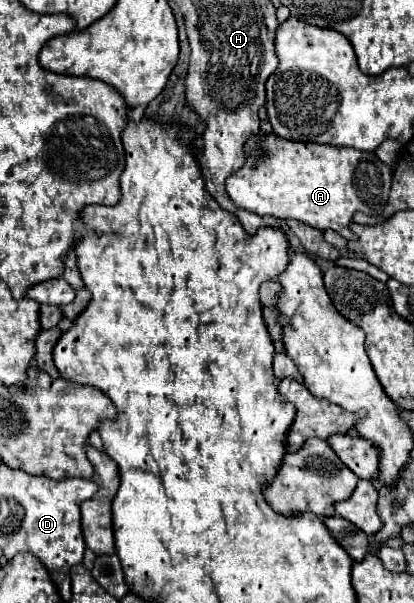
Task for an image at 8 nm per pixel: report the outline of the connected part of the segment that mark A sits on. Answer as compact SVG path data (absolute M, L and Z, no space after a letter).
M275 132L251 134L243 146L245 164L227 178L227 194L231 200L249 212L259 216L273 216L279 220L295 218L319 230L335 230L347 240L355 240L357 236L349 228L355 212L363 212L369 216L379 216L387 206L387 196L391 190L391 170L375 156L375 152L359 152L355 148L339 148L327 144L313 142L295 142L277 136Z

